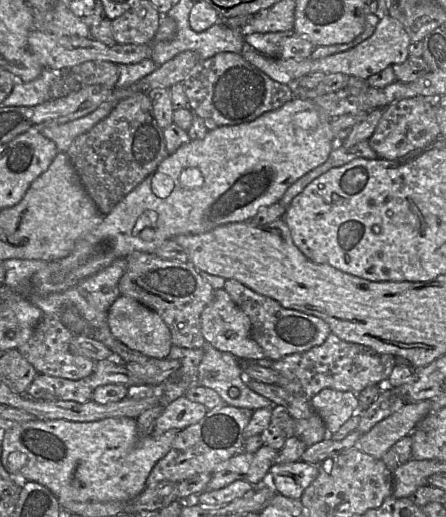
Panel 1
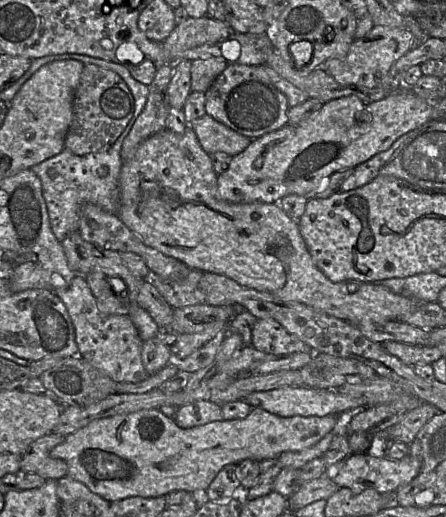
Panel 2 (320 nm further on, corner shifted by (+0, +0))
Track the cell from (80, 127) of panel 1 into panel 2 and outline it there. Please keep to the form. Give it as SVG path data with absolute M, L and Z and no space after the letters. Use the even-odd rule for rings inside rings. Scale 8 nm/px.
M72 54L72 56L69 56L69 59L81 61L84 65L97 65L118 74L133 95L134 112L126 128L112 145L102 148L96 153L83 156L77 156L64 149L59 154L30 168L40 179L42 196L45 200L51 231L60 243L68 233L73 231L78 232L80 210L86 203L94 204L105 212L117 216L121 204L119 191L119 174L122 166L120 157L121 146L136 119L144 109L149 90L148 86L136 81L130 75L126 65L81 54ZM101 166L108 168L105 176L98 175L98 169Z

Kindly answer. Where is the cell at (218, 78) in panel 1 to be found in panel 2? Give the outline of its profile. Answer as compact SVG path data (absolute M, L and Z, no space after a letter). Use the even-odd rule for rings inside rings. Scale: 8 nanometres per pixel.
M228 64L205 94L206 114L250 139L259 138L288 124L286 96L267 76L265 65Z

